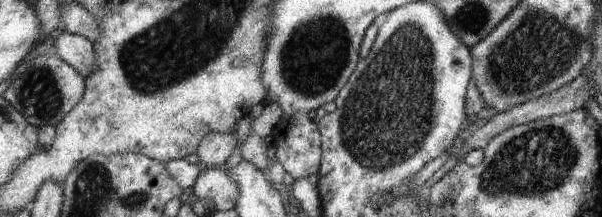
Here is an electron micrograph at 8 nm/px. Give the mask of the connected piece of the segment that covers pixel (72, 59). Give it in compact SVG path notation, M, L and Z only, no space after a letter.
M63 29L63 32L55 39L54 46L58 56L85 79L97 69L95 67L97 57L93 53L93 44L89 39Z

